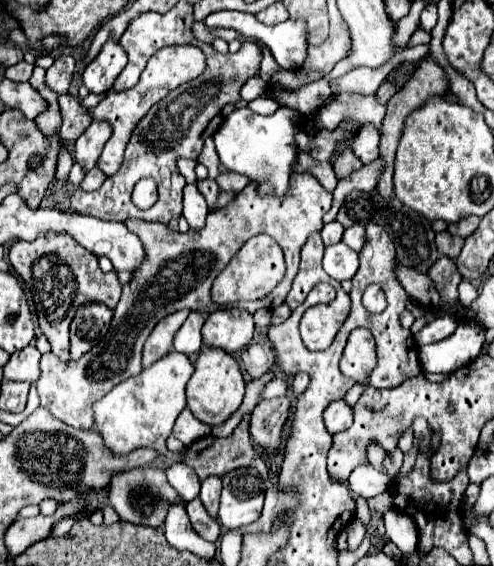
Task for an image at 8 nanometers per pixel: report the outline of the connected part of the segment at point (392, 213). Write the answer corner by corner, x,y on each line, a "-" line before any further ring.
354,191
346,197
344,205
340,207
340,213
336,217
336,221
340,221
344,227
350,227
354,223
358,223
358,219
366,219
366,221
374,221
374,223
384,223
384,229
388,229
392,243
396,245
396,257
400,259
402,265
414,267
422,273
428,273
428,269
436,263
438,259
438,251
436,251
436,243
434,243
434,231
430,227
430,221
426,217
420,217
418,213
414,213
412,209
408,209
406,205
402,205
396,195
392,197
382,197
380,193
364,193
364,191

